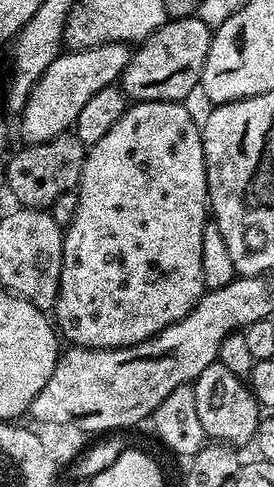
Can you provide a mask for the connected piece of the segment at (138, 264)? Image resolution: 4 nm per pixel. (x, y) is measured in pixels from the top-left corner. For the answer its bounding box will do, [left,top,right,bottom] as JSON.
[53,100,209,348]

